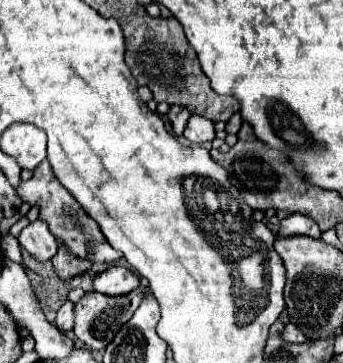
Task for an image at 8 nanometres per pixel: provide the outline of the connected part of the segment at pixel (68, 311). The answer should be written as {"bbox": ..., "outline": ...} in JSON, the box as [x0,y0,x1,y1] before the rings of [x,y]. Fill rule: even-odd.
{"bbox":[54,300,74,332],"outline":[[[66,300],[66,302],[60,306],[60,310],[58,310],[58,314],[56,314],[56,320],[54,320],[54,326],[56,326],[60,332],[72,330],[72,326],[74,326],[74,304],[72,304],[70,300]]]}

